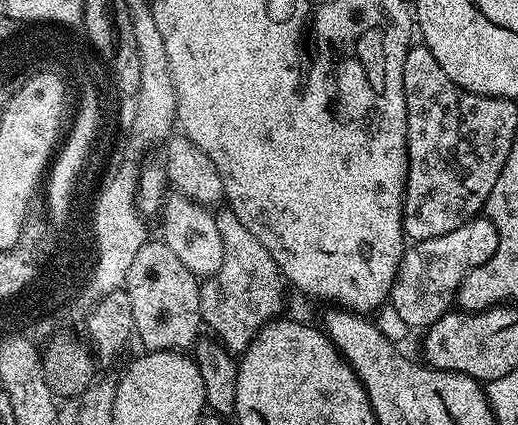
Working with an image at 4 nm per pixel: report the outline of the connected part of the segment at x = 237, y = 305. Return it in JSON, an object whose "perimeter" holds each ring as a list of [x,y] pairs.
{"perimeter":[[[229,207],[219,208],[214,213],[214,222],[216,231],[220,231],[220,243],[224,243],[224,259],[214,276],[205,278],[200,284],[202,323],[225,349],[241,355],[254,336],[281,314],[278,312],[282,309],[284,278],[272,255],[264,251],[264,243],[236,219]]]}

